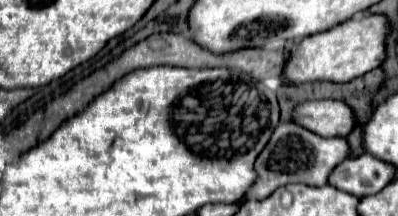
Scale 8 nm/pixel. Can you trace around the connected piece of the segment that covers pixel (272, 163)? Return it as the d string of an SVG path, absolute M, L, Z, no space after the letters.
M280 123L266 149L262 149L262 153L256 157L254 161L254 169L256 169L256 181L254 185L248 189L246 197L252 199L264 199L268 197L274 189L288 185L288 183L304 183L304 185L314 185L314 187L322 187L326 185L326 179L330 175L330 171L342 163L342 159L348 157L348 143L340 137L334 139L326 139L320 137L296 123Z

